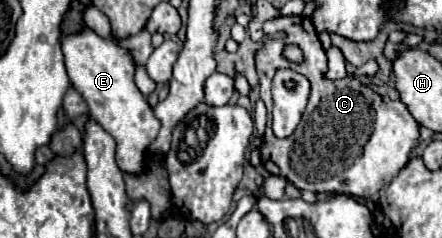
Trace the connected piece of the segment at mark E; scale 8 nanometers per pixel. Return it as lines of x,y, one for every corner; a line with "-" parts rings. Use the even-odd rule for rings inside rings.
85,28
81,34
63,36
63,54
71,84
87,100
91,116
117,142
117,166
125,174
141,174
147,164
147,144
155,140
159,132
159,120
155,118
147,98
135,86
135,64
131,56
111,40
99,38
89,28

